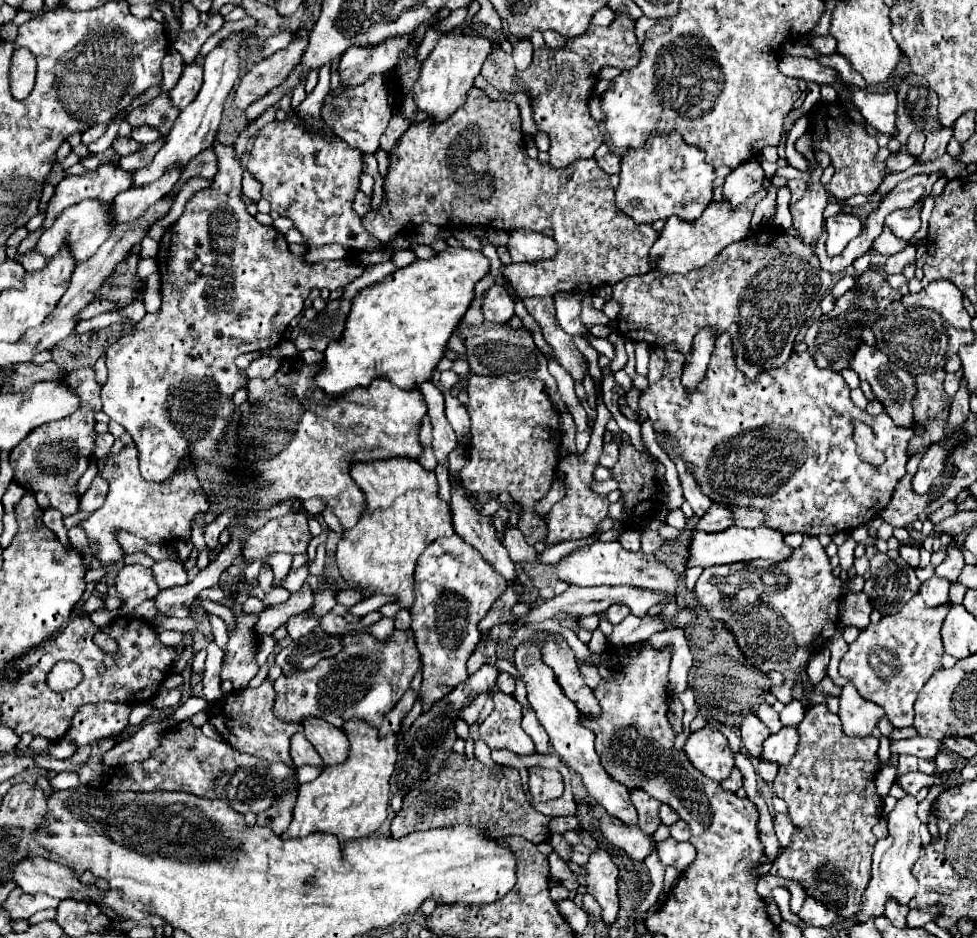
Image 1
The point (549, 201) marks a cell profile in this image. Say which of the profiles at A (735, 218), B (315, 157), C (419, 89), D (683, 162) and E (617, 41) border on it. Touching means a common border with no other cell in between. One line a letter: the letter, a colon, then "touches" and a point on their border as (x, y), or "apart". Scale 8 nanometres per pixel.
A: touches (651, 249)
B: touches (370, 233)
C: touches (453, 112)
D: touches (627, 214)
E: touches (568, 165)

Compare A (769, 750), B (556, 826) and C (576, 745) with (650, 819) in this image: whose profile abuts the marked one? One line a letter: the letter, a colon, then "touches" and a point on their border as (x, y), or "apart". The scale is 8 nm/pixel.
A: apart
B: apart
C: touches (634, 807)

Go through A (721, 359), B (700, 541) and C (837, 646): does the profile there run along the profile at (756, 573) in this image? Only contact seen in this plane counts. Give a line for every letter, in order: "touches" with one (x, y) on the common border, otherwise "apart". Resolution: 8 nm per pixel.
A: touches (810, 535)
B: touches (751, 561)
C: touches (831, 637)

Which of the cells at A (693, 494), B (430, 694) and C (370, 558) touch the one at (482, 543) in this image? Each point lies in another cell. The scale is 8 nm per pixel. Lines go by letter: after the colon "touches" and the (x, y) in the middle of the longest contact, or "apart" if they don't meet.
A: apart
B: touches (482, 556)
C: touches (452, 525)

